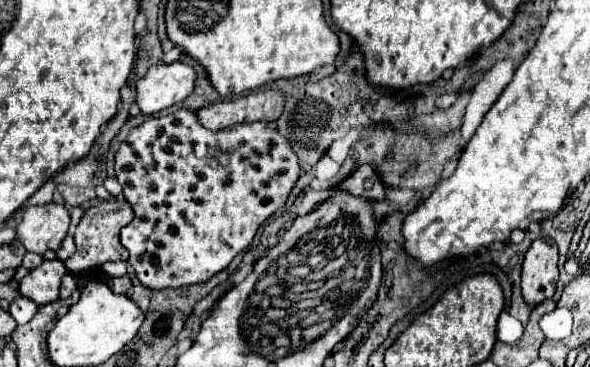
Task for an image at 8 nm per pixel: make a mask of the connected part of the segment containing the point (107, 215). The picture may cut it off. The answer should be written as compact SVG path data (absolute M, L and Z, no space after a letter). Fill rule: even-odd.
M106 200L98 206L92 206L84 212L80 224L76 226L76 254L72 254L64 266L70 274L84 274L90 272L90 268L98 268L104 262L116 262L116 260L128 260L128 250L120 244L118 234L120 230L132 222L132 208L126 200Z

